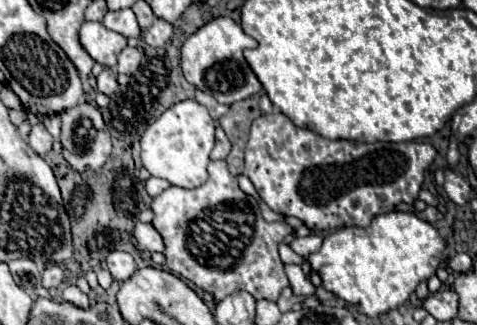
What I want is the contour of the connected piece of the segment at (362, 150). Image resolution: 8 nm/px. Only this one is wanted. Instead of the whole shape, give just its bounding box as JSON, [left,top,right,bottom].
[245,111,437,231]

